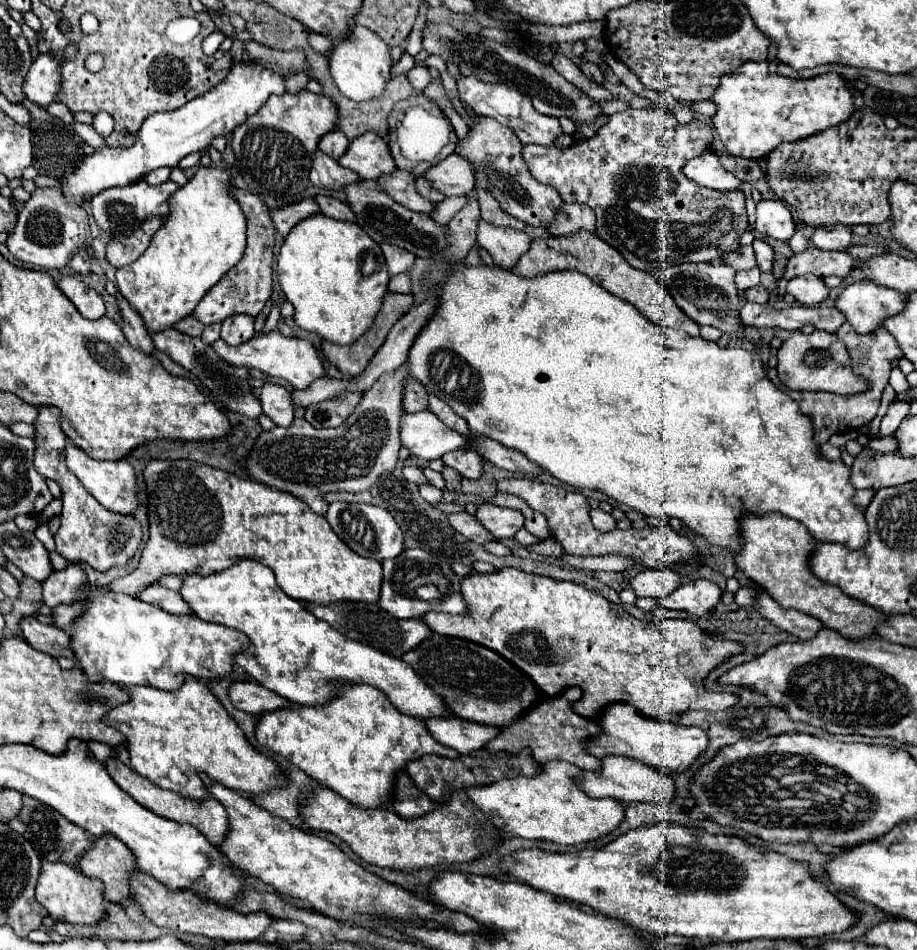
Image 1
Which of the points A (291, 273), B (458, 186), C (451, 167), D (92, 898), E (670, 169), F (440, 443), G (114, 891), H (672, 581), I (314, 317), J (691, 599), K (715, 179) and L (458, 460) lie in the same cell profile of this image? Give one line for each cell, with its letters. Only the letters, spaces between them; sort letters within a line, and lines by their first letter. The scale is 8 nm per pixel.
A I
B C
D
E
F
G
H
J
K
L

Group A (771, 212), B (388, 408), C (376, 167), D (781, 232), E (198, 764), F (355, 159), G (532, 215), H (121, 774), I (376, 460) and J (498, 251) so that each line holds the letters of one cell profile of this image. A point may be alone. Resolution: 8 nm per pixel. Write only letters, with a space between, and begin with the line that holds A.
A D
B I
C F
E
G
H
J

